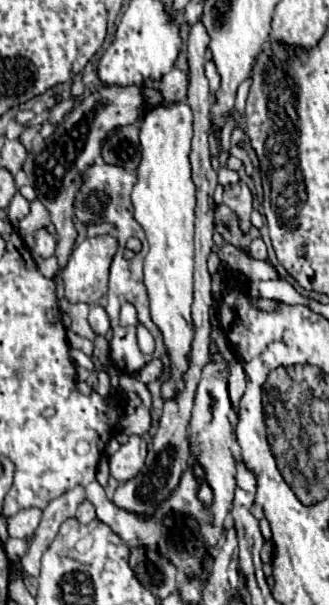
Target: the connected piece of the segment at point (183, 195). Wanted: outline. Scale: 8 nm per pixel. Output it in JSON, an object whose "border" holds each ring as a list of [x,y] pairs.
{"border":[[[145,89],[147,103],[153,107],[139,127],[143,159],[137,169],[137,183],[131,193],[135,207],[135,221],[143,227],[149,253],[145,257],[145,287],[151,301],[151,319],[163,335],[169,355],[169,379],[161,385],[163,401],[175,399],[183,391],[183,377],[187,373],[191,341],[193,341],[193,221],[195,221],[195,185],[191,181],[189,151],[193,137],[193,115],[189,105],[161,105],[157,91]]]}

